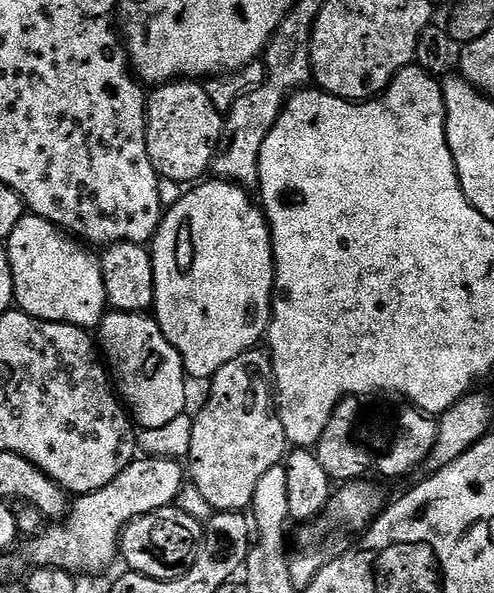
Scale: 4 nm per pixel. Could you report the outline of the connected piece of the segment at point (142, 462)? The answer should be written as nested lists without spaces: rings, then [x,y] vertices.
[[[137,457],[133,459],[125,471],[120,471],[110,485],[106,485],[97,491],[91,491],[89,495],[78,495],[71,500],[68,514],[55,525],[48,528],[32,543],[32,559],[36,567],[57,567],[62,571],[71,571],[92,575],[95,571],[104,571],[112,562],[117,562],[120,535],[129,523],[138,517],[149,515],[163,507],[173,506],[180,495],[180,486],[186,483],[186,471],[175,459],[161,459],[151,457]]]

